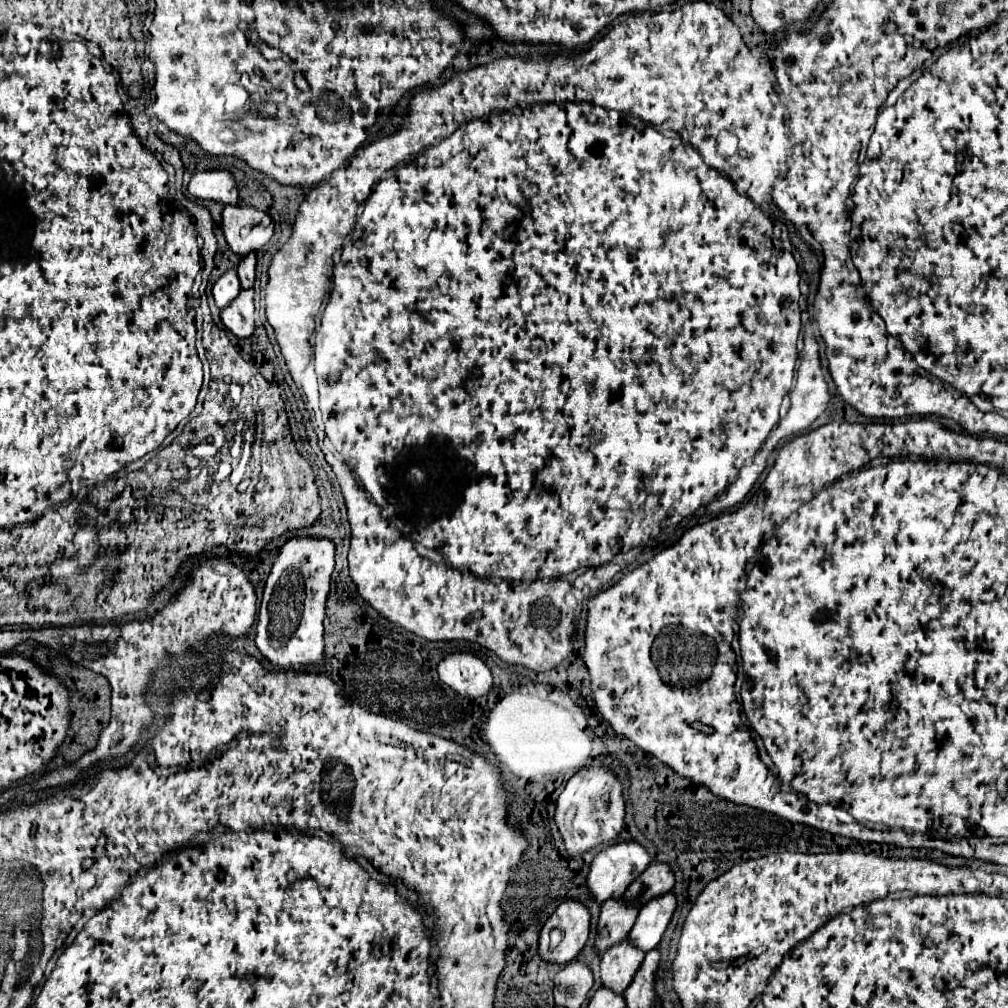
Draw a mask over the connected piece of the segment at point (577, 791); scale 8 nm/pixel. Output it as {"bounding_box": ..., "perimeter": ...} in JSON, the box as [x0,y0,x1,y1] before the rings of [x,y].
{"bounding_box":[554,765,626,855],"perimeter":[[[590,765],[580,769],[576,775],[572,775],[566,789],[558,797],[556,815],[554,815],[570,855],[580,855],[602,843],[616,841],[618,833],[624,827],[626,803],[622,797],[622,789],[624,787],[618,781],[618,777],[604,765]]]}

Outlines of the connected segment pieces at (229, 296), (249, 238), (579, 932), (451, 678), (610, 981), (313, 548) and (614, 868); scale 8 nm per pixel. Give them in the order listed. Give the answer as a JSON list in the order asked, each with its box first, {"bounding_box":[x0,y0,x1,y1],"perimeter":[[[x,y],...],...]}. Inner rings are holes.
[{"bounding_box":[212,269,240,309],"perimeter":[[[234,269],[220,275],[216,279],[216,283],[212,285],[212,295],[214,295],[214,301],[220,309],[224,305],[228,305],[230,301],[234,301],[238,297],[238,293],[240,293],[240,281],[238,281],[238,275]]]},{"bounding_box":[222,205,274,257],"perimeter":[[[246,205],[224,207],[222,229],[230,249],[240,257],[244,257],[248,251],[258,251],[274,233],[270,215]]]},{"bounding_box":[540,899,590,963],"perimeter":[[[568,899],[558,905],[554,915],[546,921],[540,931],[540,957],[546,961],[568,963],[574,959],[588,941],[590,933],[590,911],[582,901]],[[554,927],[562,927],[564,937],[560,943],[552,945],[550,931]]]},{"bounding_box":[438,653,492,697],"perimeter":[[[452,653],[438,663],[440,679],[464,697],[482,697],[492,687],[492,673],[472,653]]]},{"bounding_box":[600,937,644,993],"perimeter":[[[628,937],[608,947],[602,955],[602,965],[600,965],[602,983],[616,993],[624,993],[634,973],[638,971],[642,959],[644,953],[640,953],[640,949],[636,949],[636,945],[628,941]]]},{"bounding_box":[256,537,334,669],"perimeter":[[[290,537],[274,557],[270,575],[266,579],[260,613],[256,645],[260,653],[280,669],[316,663],[324,655],[324,627],[326,599],[330,593],[330,575],[334,571],[334,543],[326,537]]]},{"bounding_box":[588,841,650,903],"perimeter":[[[620,841],[604,847],[592,861],[588,873],[590,893],[604,903],[620,893],[648,867],[650,855],[638,841]]]}]

